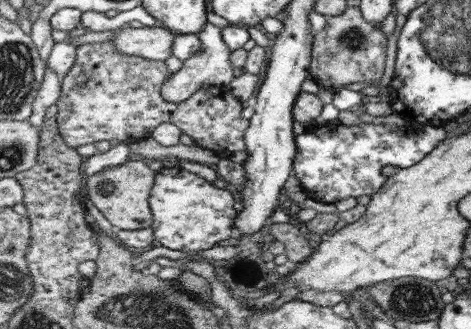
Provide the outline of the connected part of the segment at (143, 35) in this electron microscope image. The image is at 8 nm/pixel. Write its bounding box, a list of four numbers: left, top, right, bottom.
[110,27,174,61]

